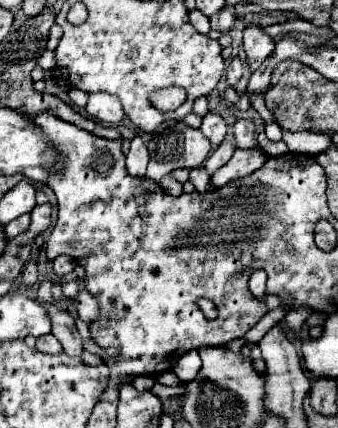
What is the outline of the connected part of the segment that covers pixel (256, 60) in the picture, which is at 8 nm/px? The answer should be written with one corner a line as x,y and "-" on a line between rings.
249,25
243,31
243,49
245,49
245,55
247,55
249,69
255,71
271,55
271,51
275,49
275,41
261,27

